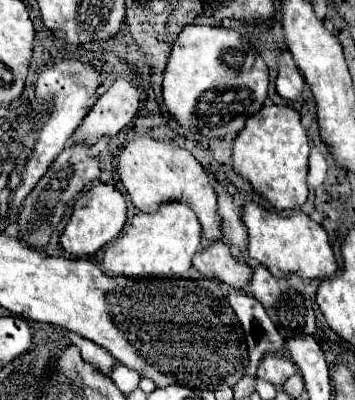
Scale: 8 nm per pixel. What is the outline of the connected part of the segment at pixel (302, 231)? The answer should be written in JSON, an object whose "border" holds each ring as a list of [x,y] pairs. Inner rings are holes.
{"border":[[[249,201],[243,209],[243,221],[249,235],[249,257],[273,273],[273,277],[299,275],[301,279],[327,279],[337,273],[337,261],[327,237],[327,231],[305,213],[293,213],[285,219],[269,213],[261,205]]]}

